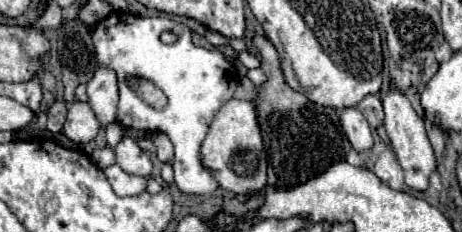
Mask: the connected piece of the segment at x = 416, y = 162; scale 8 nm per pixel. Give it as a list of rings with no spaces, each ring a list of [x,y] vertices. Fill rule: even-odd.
[[[388,91],[384,95],[382,103],[384,103],[384,113],[386,113],[384,125],[386,125],[386,131],[388,131],[390,143],[392,143],[392,151],[396,153],[398,163],[404,169],[404,181],[414,191],[426,191],[430,175],[436,171],[438,165],[436,165],[436,157],[434,157],[434,151],[432,151],[432,145],[430,145],[430,141],[426,137],[424,121],[422,121],[422,117],[416,115],[416,111],[412,109],[410,101],[398,91]]]

